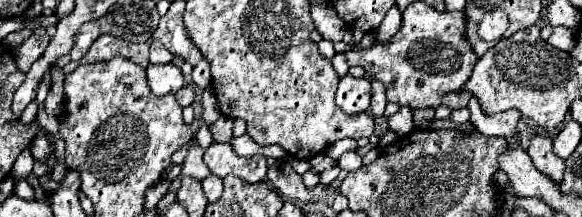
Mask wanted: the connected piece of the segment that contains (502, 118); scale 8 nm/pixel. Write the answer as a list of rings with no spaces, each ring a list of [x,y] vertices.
[[[470,98],[468,102],[468,110],[472,114],[472,122],[478,128],[478,132],[482,132],[487,137],[506,136],[512,140],[512,144],[520,143],[517,141],[519,139],[518,120],[520,120],[518,110],[507,110],[502,114],[489,116],[480,110],[480,104],[474,98]]]

